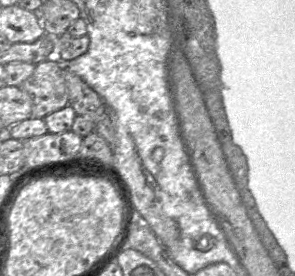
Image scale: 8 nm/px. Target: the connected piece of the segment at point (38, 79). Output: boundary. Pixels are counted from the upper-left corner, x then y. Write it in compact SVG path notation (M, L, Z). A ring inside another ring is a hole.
M58 59L42 61L19 88L32 100L32 118L44 119L48 114L69 105L64 80L64 63Z

